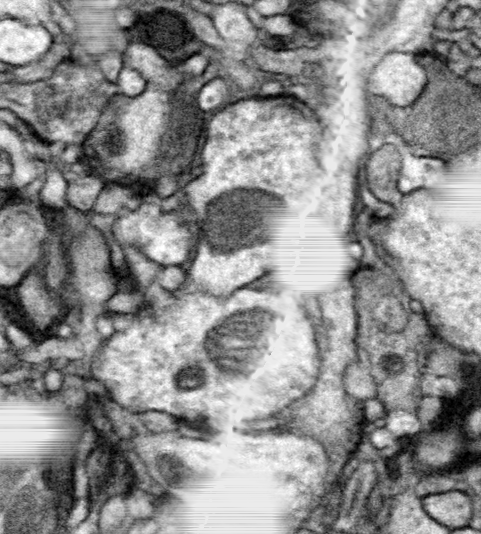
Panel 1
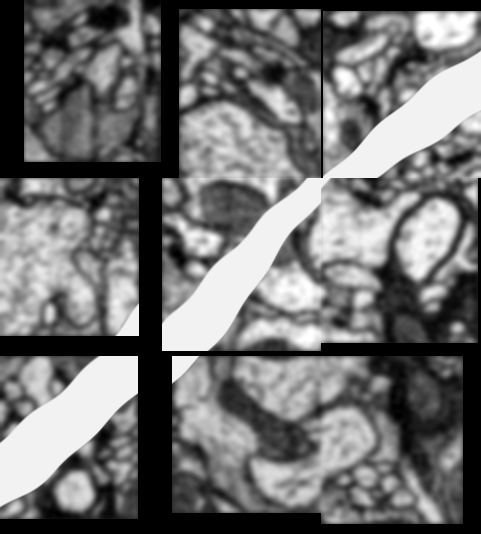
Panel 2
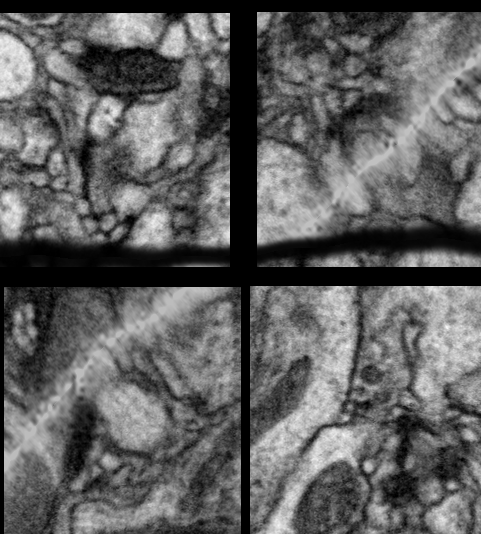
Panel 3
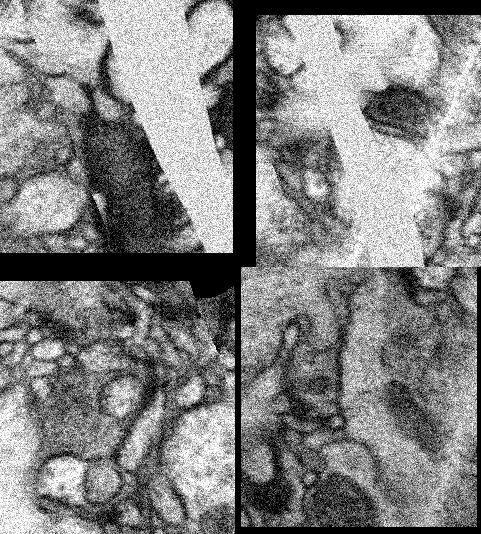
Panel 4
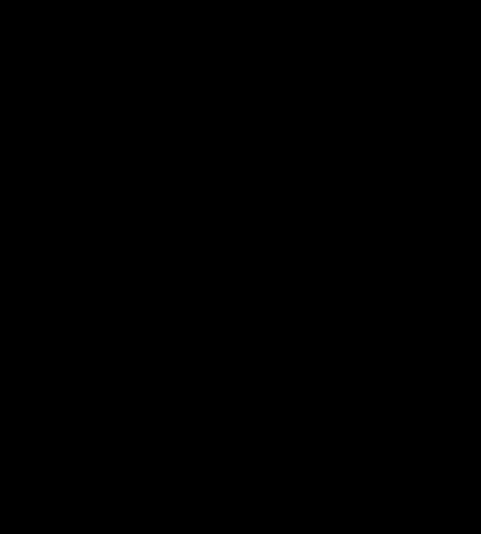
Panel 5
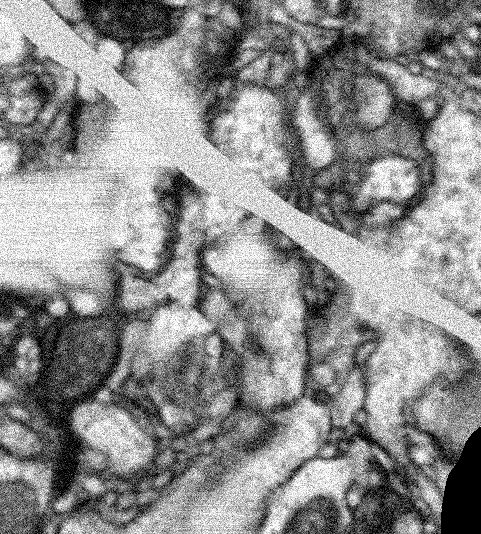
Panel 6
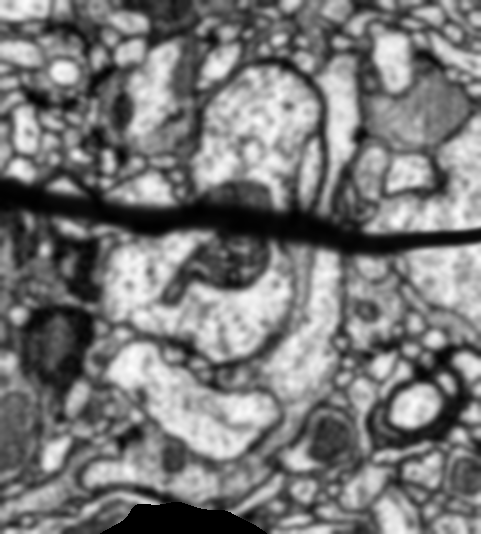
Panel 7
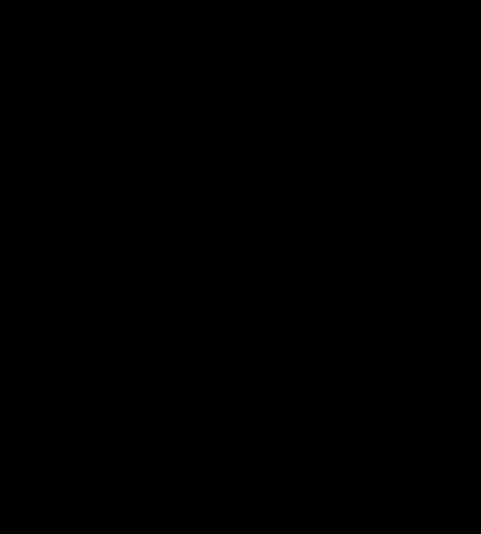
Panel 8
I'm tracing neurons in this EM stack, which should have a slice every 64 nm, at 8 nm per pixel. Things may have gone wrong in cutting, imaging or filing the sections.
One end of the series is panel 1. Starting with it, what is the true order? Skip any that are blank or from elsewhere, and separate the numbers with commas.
1, 7, 2, 4, 3, 6

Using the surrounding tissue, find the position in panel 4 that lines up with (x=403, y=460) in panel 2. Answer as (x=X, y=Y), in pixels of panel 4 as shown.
(x=98, y=239)

